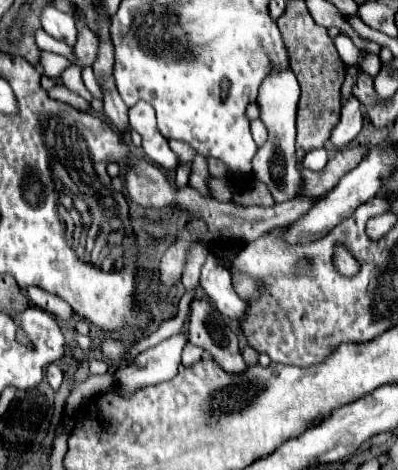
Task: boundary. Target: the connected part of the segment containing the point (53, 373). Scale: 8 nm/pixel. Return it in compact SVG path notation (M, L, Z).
M50 364L50 366L48 366L48 370L46 370L46 378L48 378L50 386L52 386L54 390L58 390L58 388L60 388L60 384L62 384L64 372L62 372L56 364Z

